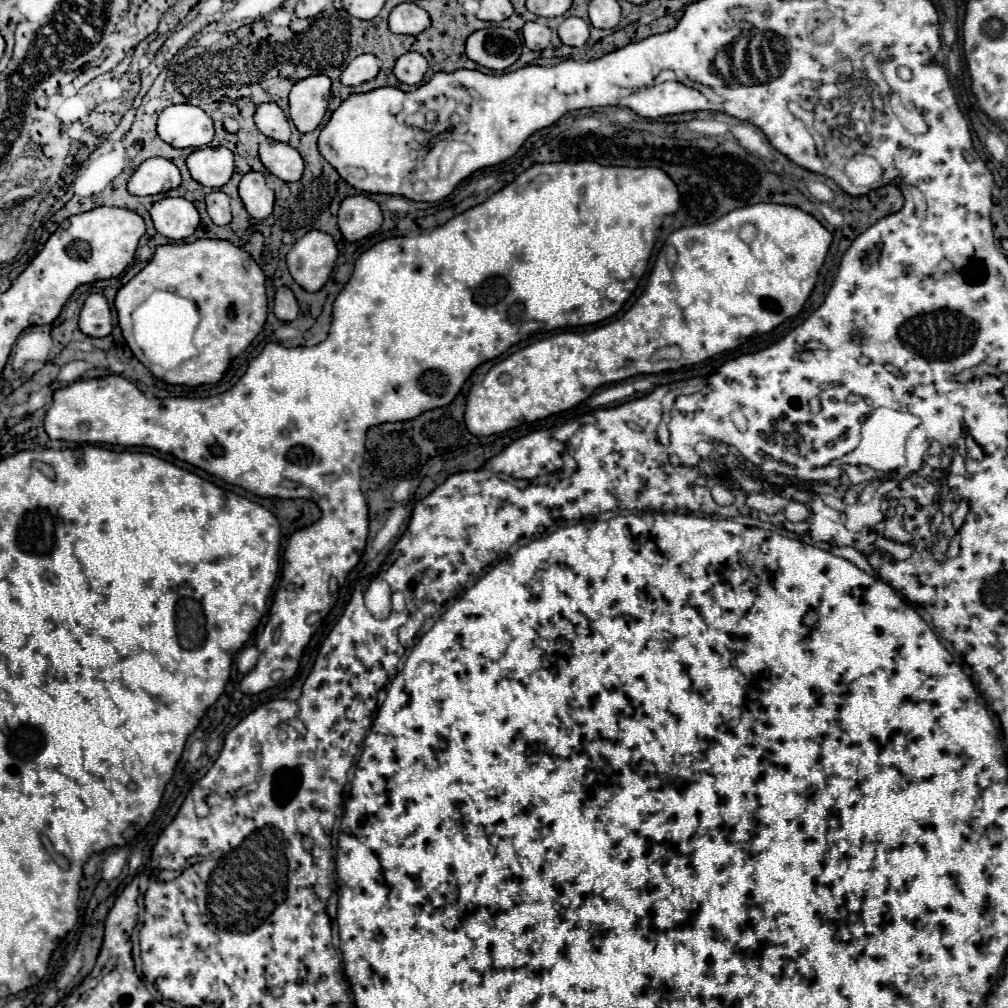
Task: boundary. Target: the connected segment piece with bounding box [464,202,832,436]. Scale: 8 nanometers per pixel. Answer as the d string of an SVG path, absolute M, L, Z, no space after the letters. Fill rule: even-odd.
M762 202L732 210L732 214L726 214L712 224L684 226L676 230L658 254L644 294L622 318L580 334L562 330L546 340L528 344L506 360L494 364L484 380L476 382L468 392L464 412L468 432L474 436L490 436L514 428L520 422L536 422L574 408L604 384L620 382L638 374L656 374L698 364L714 354L736 348L742 338L748 338L754 332L770 332L802 310L816 284L818 270L822 268L830 244L832 234L812 214L786 204ZM746 226L754 226L756 230L752 238L742 236ZM668 344L678 344L682 348L682 358L676 364L650 362L650 356Z

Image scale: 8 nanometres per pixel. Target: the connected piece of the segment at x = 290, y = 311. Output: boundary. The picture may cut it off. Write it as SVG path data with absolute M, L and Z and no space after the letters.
M282 286L276 290L274 314L282 322L292 322L298 316L298 302L296 302L294 292L288 286Z

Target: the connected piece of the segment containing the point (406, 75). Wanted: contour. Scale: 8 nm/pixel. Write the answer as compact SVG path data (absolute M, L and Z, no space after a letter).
M406 52L396 60L394 66L394 74L398 80L402 80L404 84L420 84L424 74L428 70L428 62L422 54L418 52Z

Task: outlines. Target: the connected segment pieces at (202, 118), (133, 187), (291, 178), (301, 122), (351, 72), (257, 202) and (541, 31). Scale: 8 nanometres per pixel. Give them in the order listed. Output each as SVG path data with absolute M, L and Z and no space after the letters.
M174 104L158 116L158 134L176 148L204 148L214 138L214 124L198 106Z
M150 158L148 162L142 162L128 180L128 192L136 196L162 194L178 188L180 182L180 170L176 170L172 162L166 158Z
M264 138L260 142L260 160L270 174L284 182L296 182L304 174L304 160L296 148L274 138Z
M324 74L302 78L290 90L290 118L300 132L320 126L330 100L330 78Z
M360 54L356 56L342 72L340 76L340 82L344 86L358 86L366 80L372 80L380 70L380 62L376 56L372 54Z
M248 172L240 180L240 198L248 214L256 220L268 218L274 208L274 192L266 184L266 176L262 172Z
M526 22L522 28L522 36L524 36L524 44L534 50L540 52L550 44L550 28L544 22Z

